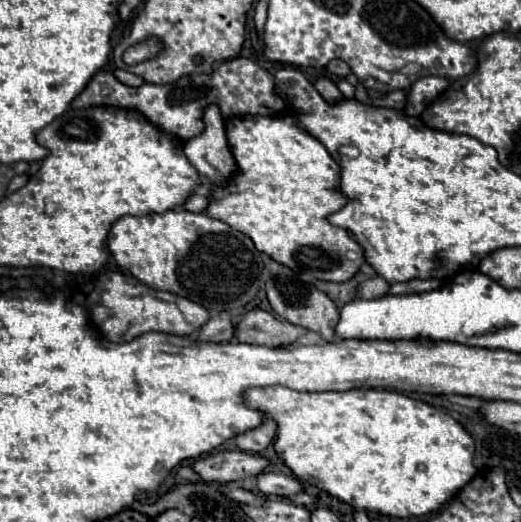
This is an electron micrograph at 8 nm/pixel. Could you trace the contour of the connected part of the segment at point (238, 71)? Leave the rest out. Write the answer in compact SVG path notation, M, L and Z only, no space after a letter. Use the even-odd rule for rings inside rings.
M236 57L226 63L216 65L212 75L190 75L182 77L180 83L170 85L152 85L144 83L140 87L128 87L120 83L110 71L98 71L84 91L72 101L72 109L84 105L110 105L110 107L136 107L154 127L162 127L162 131L188 141L202 133L202 109L210 103L218 103L224 117L228 115L278 115L282 113L284 101L274 93L274 77L254 65L246 57ZM180 89L180 91L178 91Z

